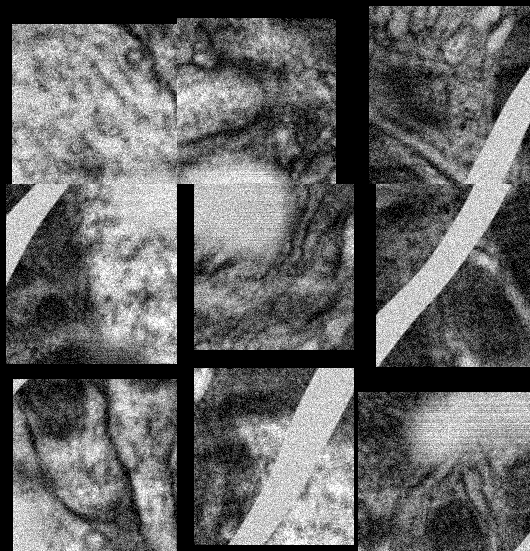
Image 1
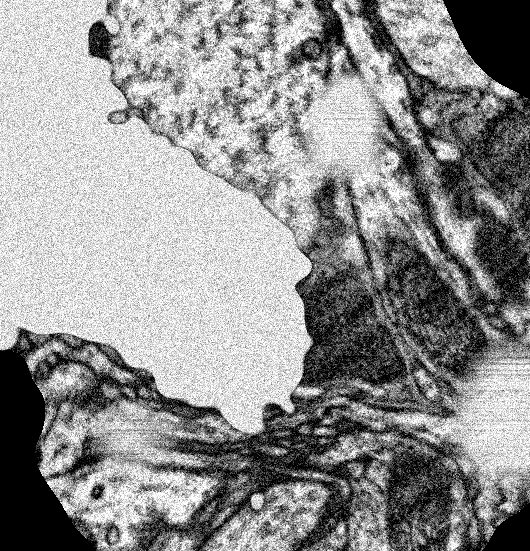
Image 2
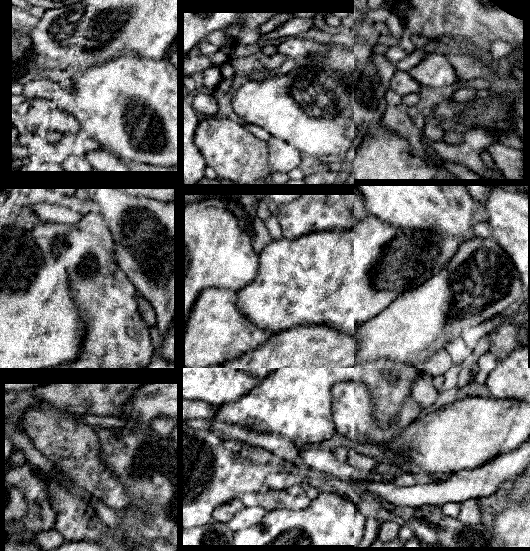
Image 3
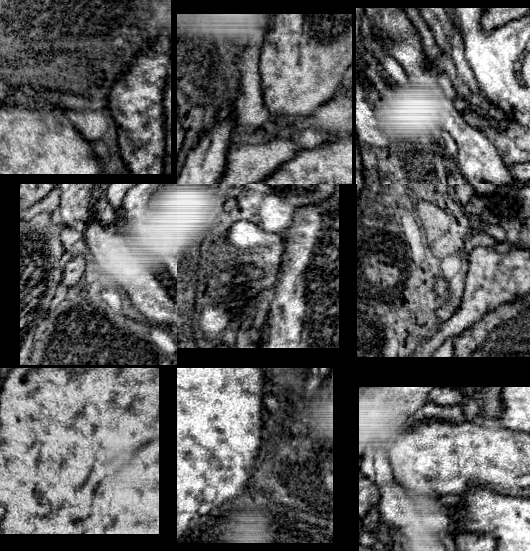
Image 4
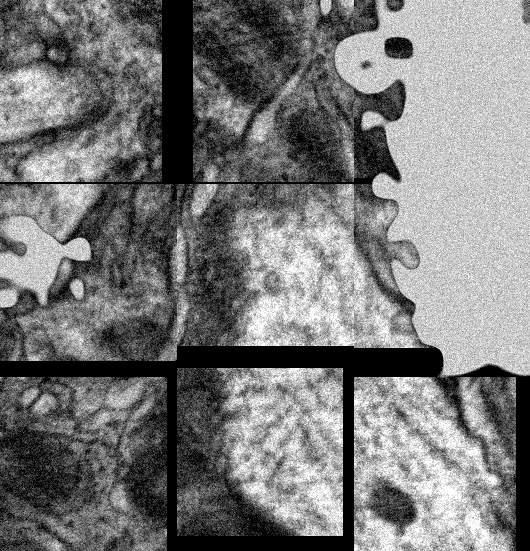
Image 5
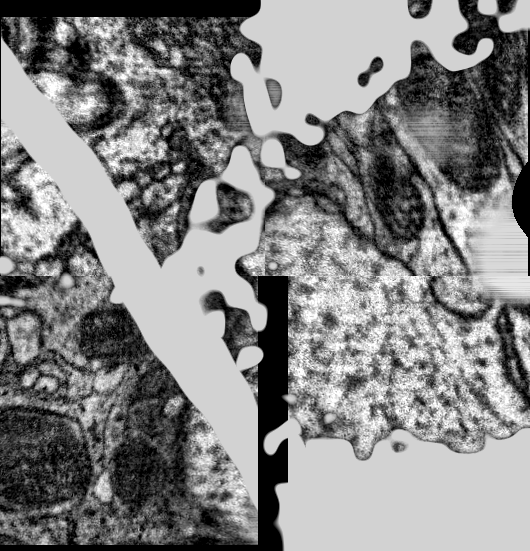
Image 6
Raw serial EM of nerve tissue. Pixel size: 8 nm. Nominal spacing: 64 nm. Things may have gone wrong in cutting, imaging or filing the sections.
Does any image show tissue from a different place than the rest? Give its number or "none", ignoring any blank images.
3

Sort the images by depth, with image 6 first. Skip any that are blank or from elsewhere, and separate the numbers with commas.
6, 5, 1, 2, 4

